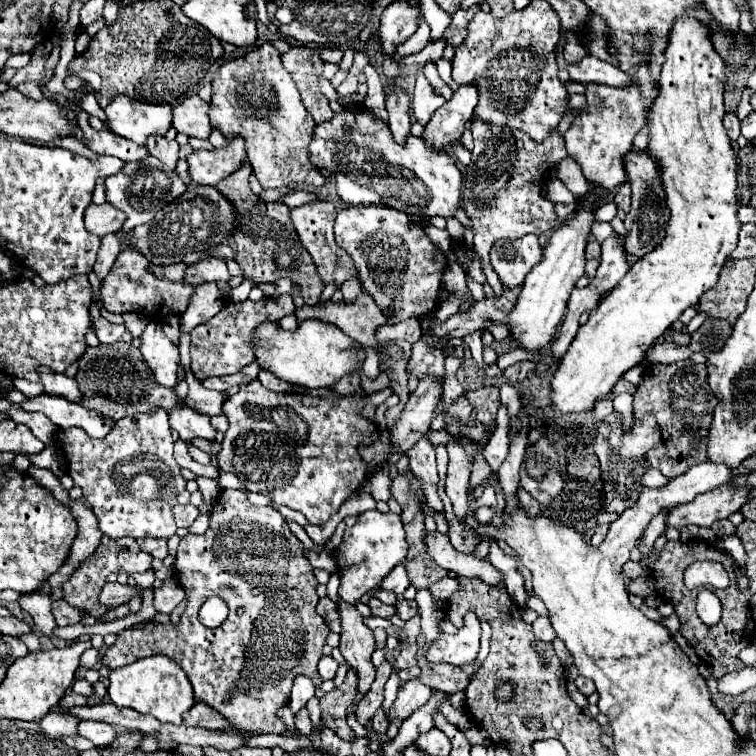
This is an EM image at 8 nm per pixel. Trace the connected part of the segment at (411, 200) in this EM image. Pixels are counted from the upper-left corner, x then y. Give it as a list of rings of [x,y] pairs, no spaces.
[[[365,107],[357,111],[339,111],[333,115],[331,121],[321,123],[315,127],[315,135],[311,141],[311,161],[317,167],[337,169],[337,193],[347,205],[385,205],[397,211],[407,211],[409,215],[423,215],[423,217],[455,217],[455,211],[461,205],[461,187],[463,175],[457,169],[453,157],[449,155],[435,155],[419,137],[409,135],[407,143],[399,147],[393,141],[389,127],[375,119]]]

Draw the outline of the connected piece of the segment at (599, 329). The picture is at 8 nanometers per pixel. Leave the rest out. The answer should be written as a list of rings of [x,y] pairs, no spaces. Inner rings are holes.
[[[679,19],[671,31],[659,81],[659,95],[651,105],[647,121],[651,139],[647,151],[663,163],[663,185],[667,193],[667,207],[671,209],[667,235],[659,247],[637,259],[631,271],[599,301],[599,305],[589,313],[589,321],[579,327],[567,355],[559,361],[551,379],[553,391],[549,399],[555,411],[563,415],[593,409],[595,401],[609,393],[627,369],[639,365],[645,359],[645,351],[657,341],[657,337],[661,337],[687,307],[699,303],[699,297],[705,291],[715,287],[725,259],[737,247],[737,235],[741,231],[741,223],[737,219],[737,161],[723,127],[725,69],[725,63],[719,55],[715,55],[715,49],[711,49],[707,27],[703,27],[703,23],[695,23],[693,19]]]

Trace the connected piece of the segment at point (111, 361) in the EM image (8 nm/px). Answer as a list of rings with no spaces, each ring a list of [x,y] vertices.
[[[117,341],[113,345],[101,343],[97,347],[87,347],[77,361],[75,381],[83,393],[79,403],[91,411],[97,411],[101,417],[113,421],[137,413],[147,413],[151,407],[163,407],[171,411],[173,407],[183,405],[183,399],[173,389],[165,389],[153,381],[153,373],[147,367],[139,349],[125,341]]]

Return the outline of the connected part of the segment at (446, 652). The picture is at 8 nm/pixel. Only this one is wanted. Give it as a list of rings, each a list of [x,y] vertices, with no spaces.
[[[471,613],[465,615],[465,627],[459,629],[457,635],[441,633],[437,641],[431,643],[425,657],[435,663],[451,663],[451,665],[467,665],[473,663],[479,653],[481,641],[481,625],[479,619]]]

